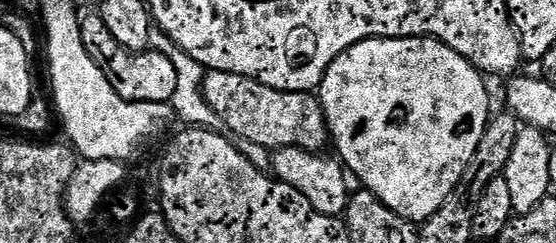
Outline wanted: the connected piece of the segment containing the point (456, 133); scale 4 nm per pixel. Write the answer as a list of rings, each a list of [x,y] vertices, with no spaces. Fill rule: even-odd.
[[[426,36],[421,38],[370,38],[353,44],[348,50],[343,50],[335,57],[333,64],[329,64],[329,68],[323,74],[321,84],[317,87],[317,97],[319,103],[323,105],[323,115],[327,117],[329,142],[332,147],[335,145],[336,152],[334,153],[338,161],[350,173],[352,170],[363,181],[362,189],[377,196],[377,200],[381,200],[385,208],[389,208],[397,216],[406,218],[412,224],[422,224],[448,205],[447,197],[450,196],[454,186],[456,189],[457,179],[464,173],[465,155],[468,153],[469,144],[474,143],[480,137],[483,127],[489,121],[487,86],[483,81],[485,81],[484,75],[476,70],[472,62],[466,62],[457,52],[453,52],[453,48],[449,48],[443,42],[438,42],[436,38]]]

